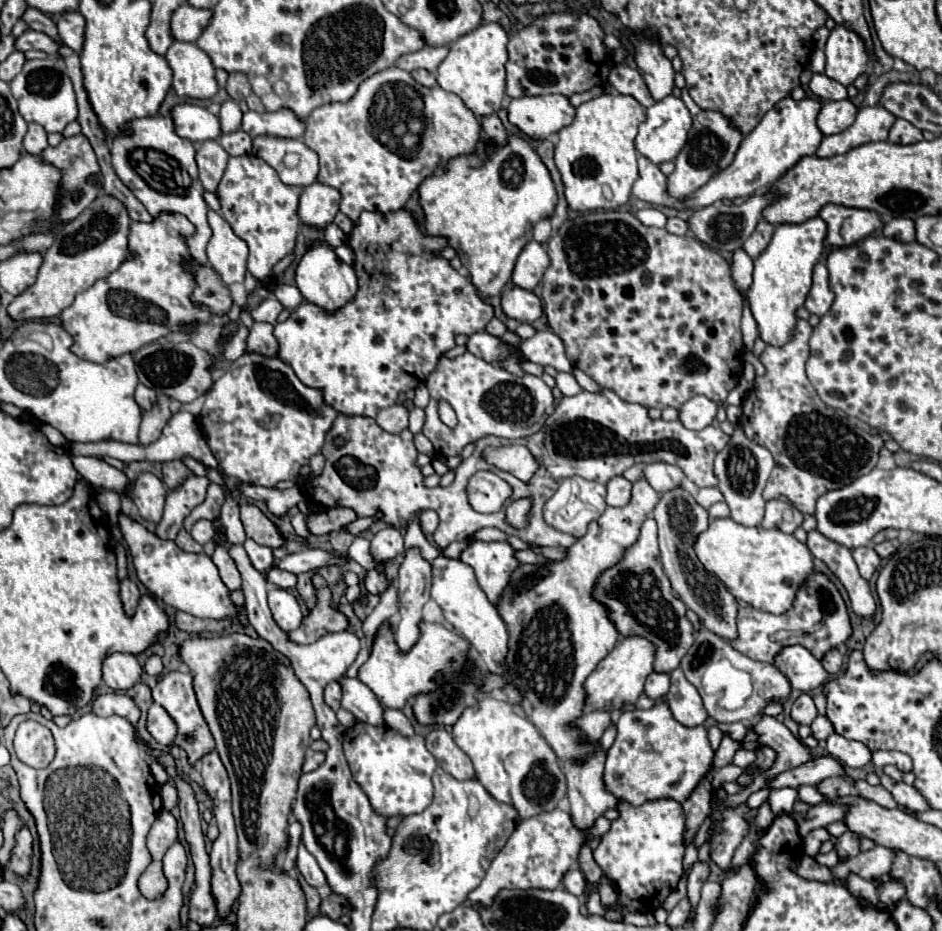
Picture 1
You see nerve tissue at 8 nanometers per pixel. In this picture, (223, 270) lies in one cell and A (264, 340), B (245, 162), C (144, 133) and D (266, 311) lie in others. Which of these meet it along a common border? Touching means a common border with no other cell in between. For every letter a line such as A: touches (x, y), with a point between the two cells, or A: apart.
A: apart
B: touches (237, 236)
C: touches (209, 237)
D: apart

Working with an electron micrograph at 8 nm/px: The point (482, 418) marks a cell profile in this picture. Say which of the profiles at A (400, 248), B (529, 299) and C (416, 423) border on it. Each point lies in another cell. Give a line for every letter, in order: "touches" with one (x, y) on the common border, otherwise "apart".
A: touches (434, 369)
B: apart
C: touches (425, 420)

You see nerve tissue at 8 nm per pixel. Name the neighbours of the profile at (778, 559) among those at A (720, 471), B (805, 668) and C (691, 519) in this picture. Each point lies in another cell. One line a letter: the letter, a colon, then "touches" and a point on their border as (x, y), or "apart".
A: touches (743, 524)
B: apart
C: touches (709, 571)

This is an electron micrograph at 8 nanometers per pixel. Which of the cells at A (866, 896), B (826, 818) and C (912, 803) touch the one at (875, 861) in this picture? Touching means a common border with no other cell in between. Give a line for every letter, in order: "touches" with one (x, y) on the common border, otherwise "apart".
A: touches (858, 875)
B: apart
C: apart

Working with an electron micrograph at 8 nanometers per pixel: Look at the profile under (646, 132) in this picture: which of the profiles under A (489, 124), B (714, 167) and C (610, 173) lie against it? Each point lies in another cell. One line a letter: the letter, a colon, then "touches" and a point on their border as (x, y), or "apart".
A: apart
B: touches (686, 139)
C: touches (638, 130)

